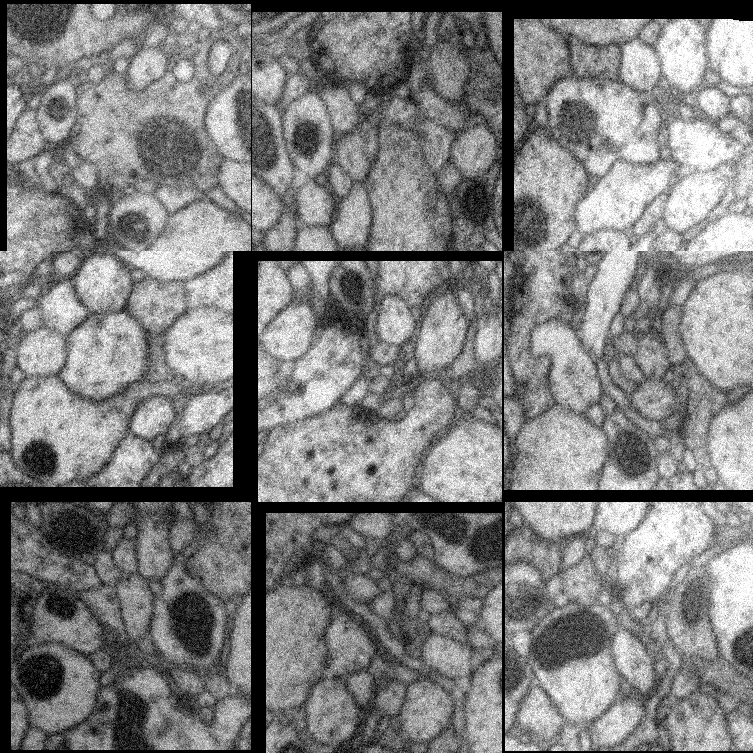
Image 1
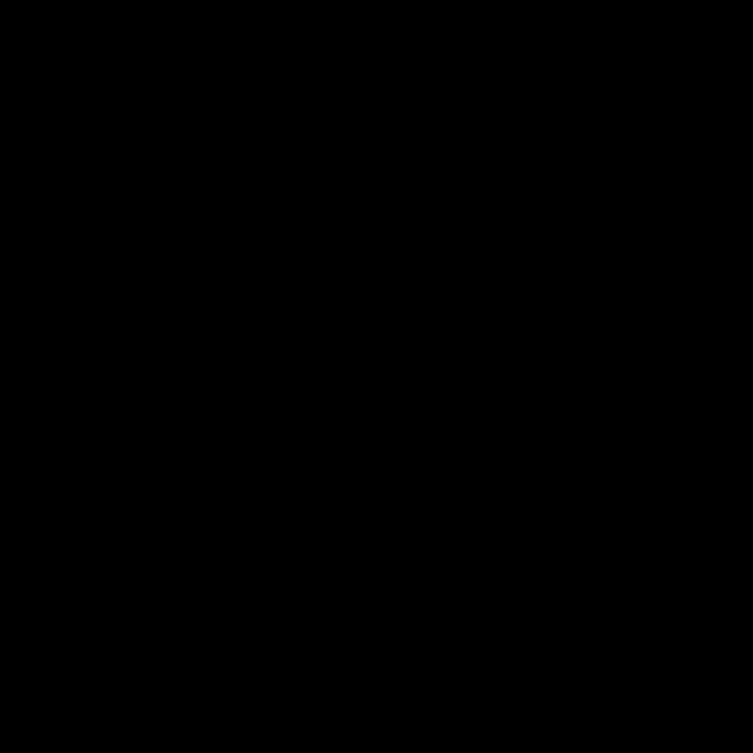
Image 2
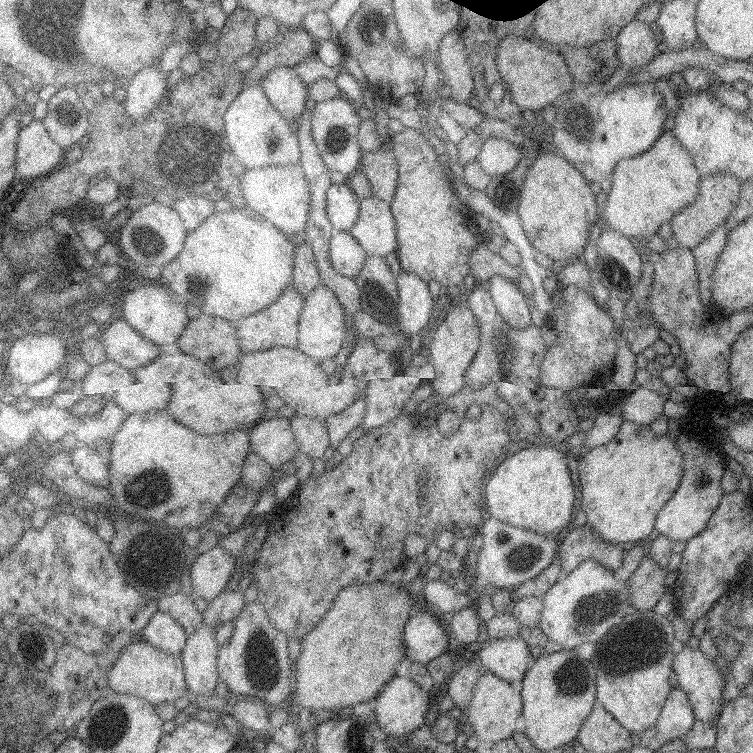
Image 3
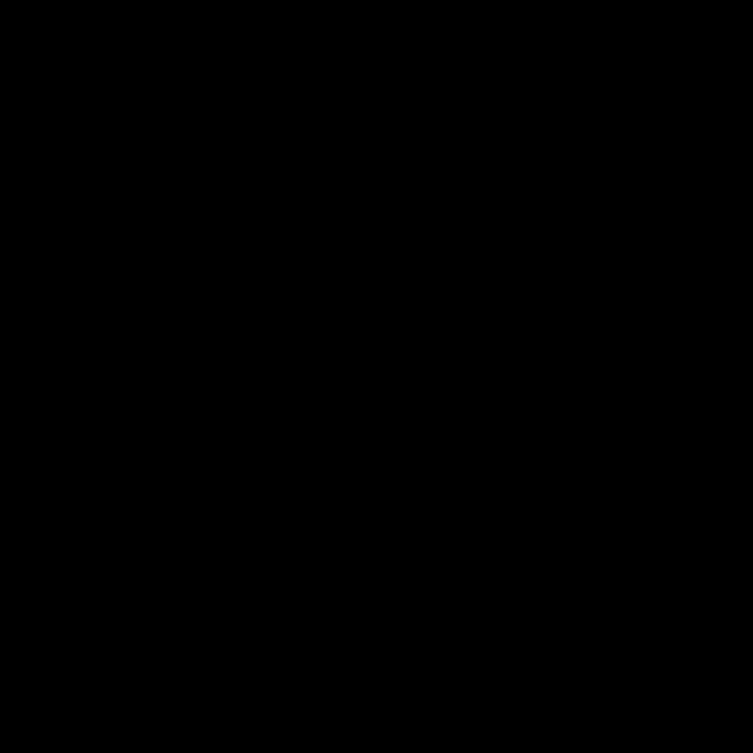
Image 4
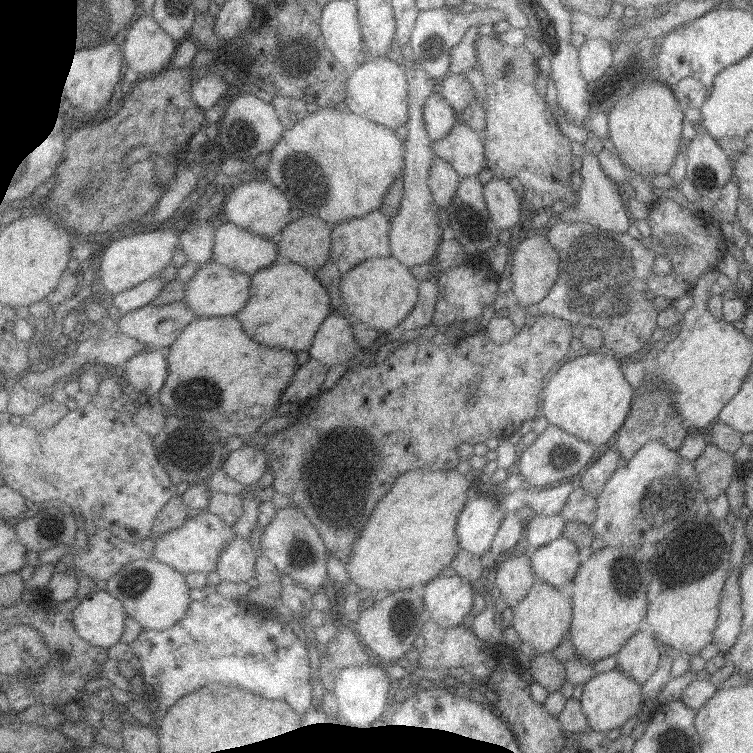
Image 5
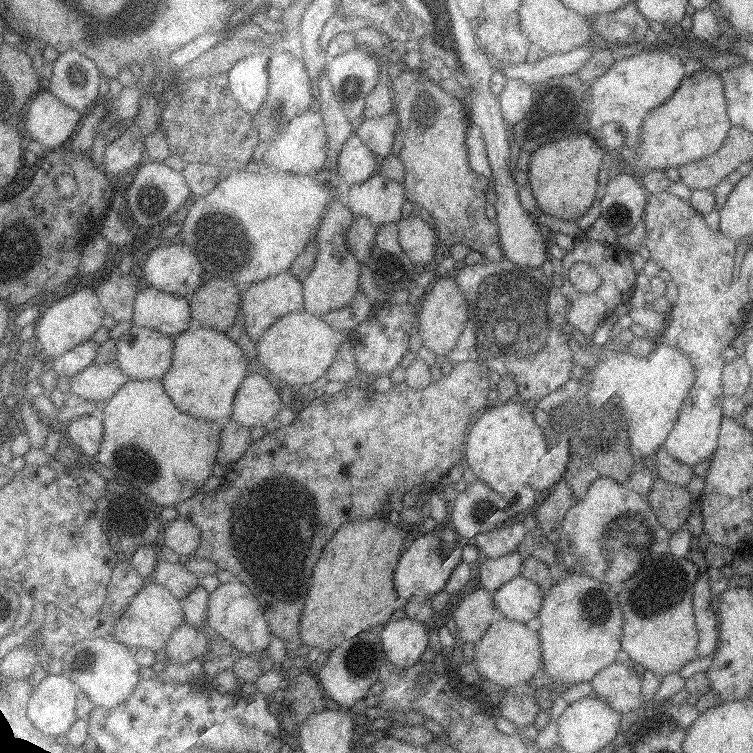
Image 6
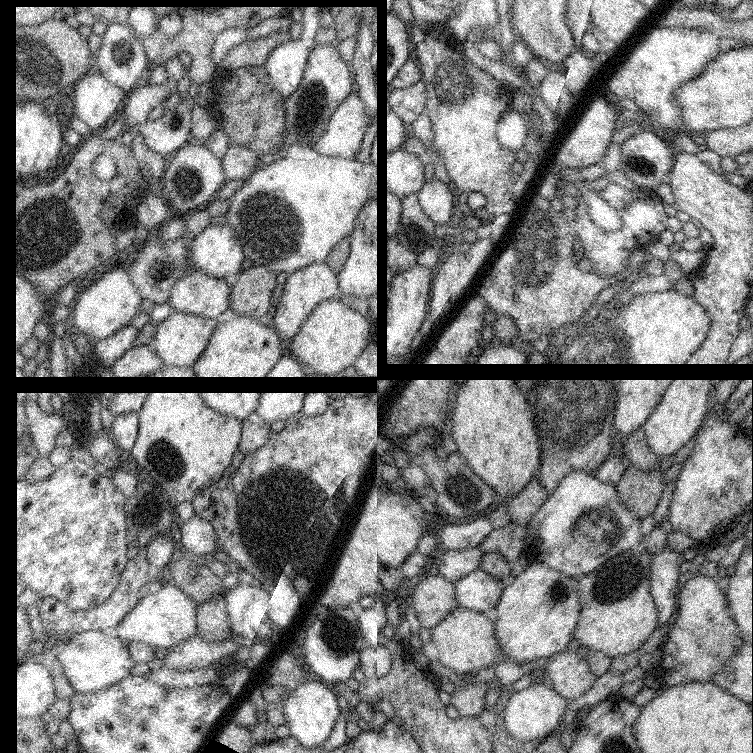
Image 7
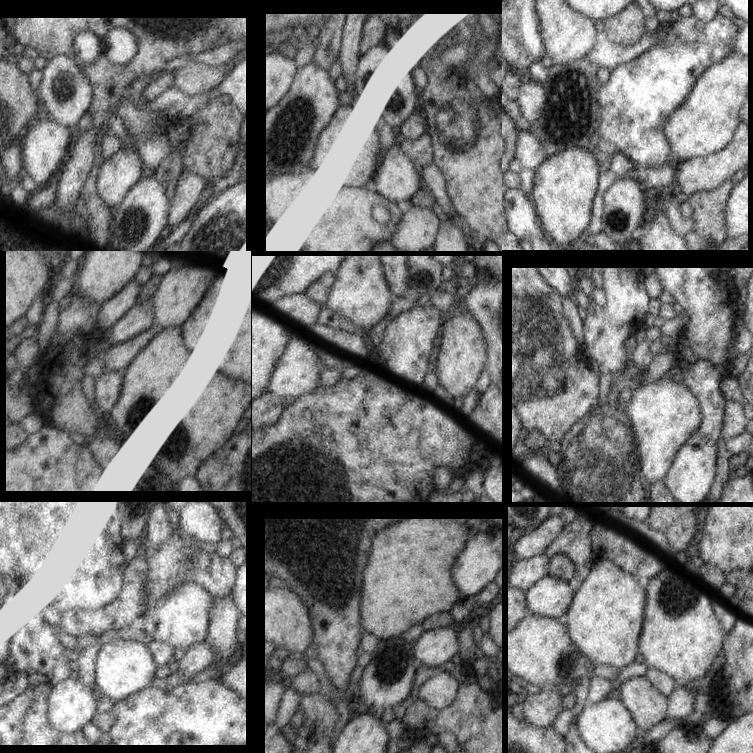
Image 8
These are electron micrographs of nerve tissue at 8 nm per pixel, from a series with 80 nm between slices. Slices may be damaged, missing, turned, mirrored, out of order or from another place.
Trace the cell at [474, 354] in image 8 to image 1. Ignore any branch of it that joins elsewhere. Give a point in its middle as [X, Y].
[443, 332]

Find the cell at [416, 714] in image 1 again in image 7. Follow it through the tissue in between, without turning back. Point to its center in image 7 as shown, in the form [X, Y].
[464, 640]

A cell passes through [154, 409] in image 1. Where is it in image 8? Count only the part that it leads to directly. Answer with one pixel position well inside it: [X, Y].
[295, 375]

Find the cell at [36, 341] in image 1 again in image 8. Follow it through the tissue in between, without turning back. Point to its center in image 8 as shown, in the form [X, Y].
[178, 296]

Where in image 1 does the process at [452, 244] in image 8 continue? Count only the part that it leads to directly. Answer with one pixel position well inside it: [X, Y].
[394, 324]

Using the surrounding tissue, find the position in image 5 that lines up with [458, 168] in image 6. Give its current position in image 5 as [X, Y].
[542, 126]

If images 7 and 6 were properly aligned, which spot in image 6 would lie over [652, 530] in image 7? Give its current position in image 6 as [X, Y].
[691, 538]

